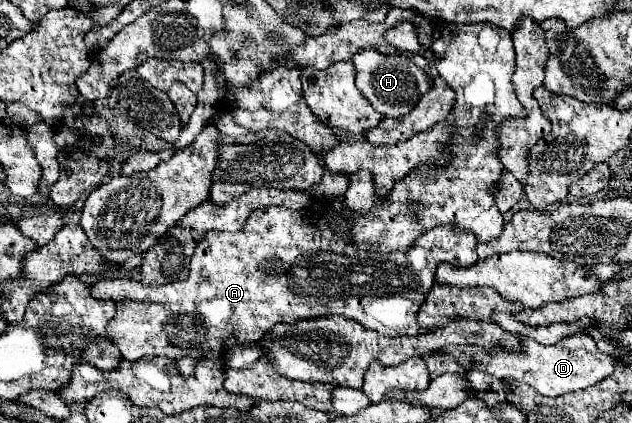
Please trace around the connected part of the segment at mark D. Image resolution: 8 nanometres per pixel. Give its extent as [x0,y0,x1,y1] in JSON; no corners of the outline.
[447,334,615,398]

